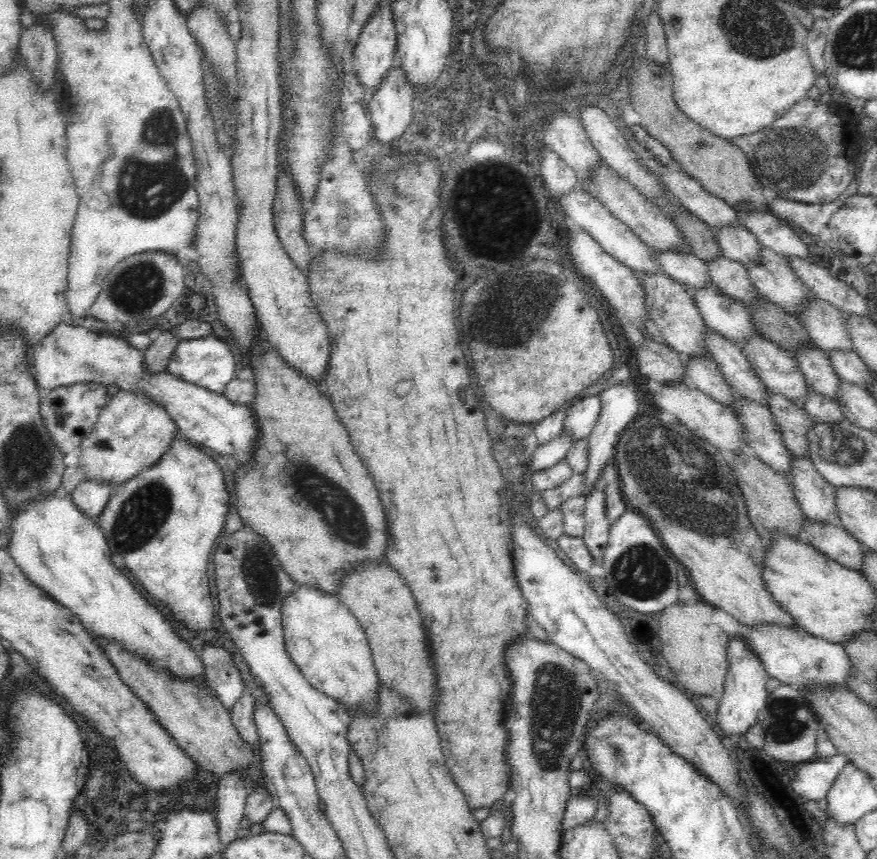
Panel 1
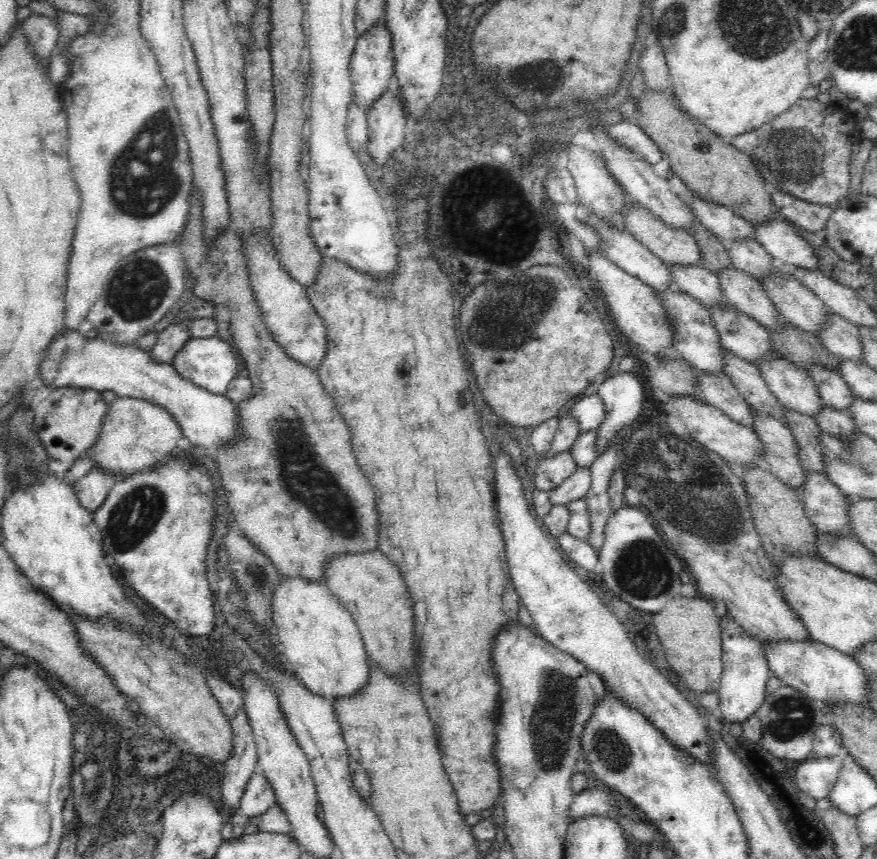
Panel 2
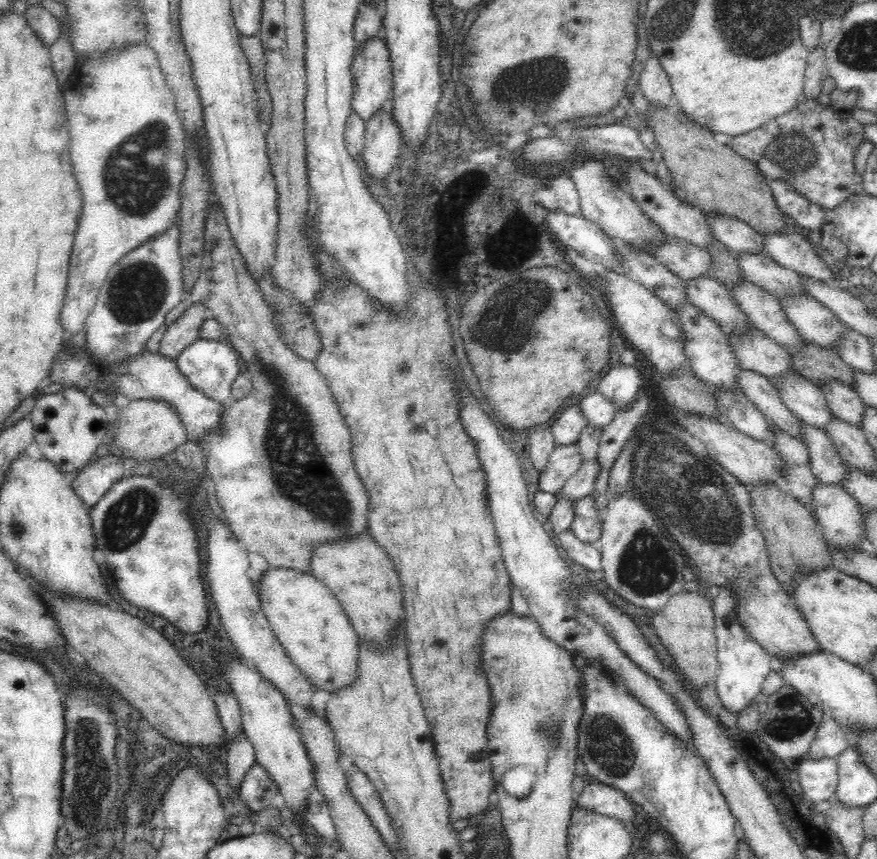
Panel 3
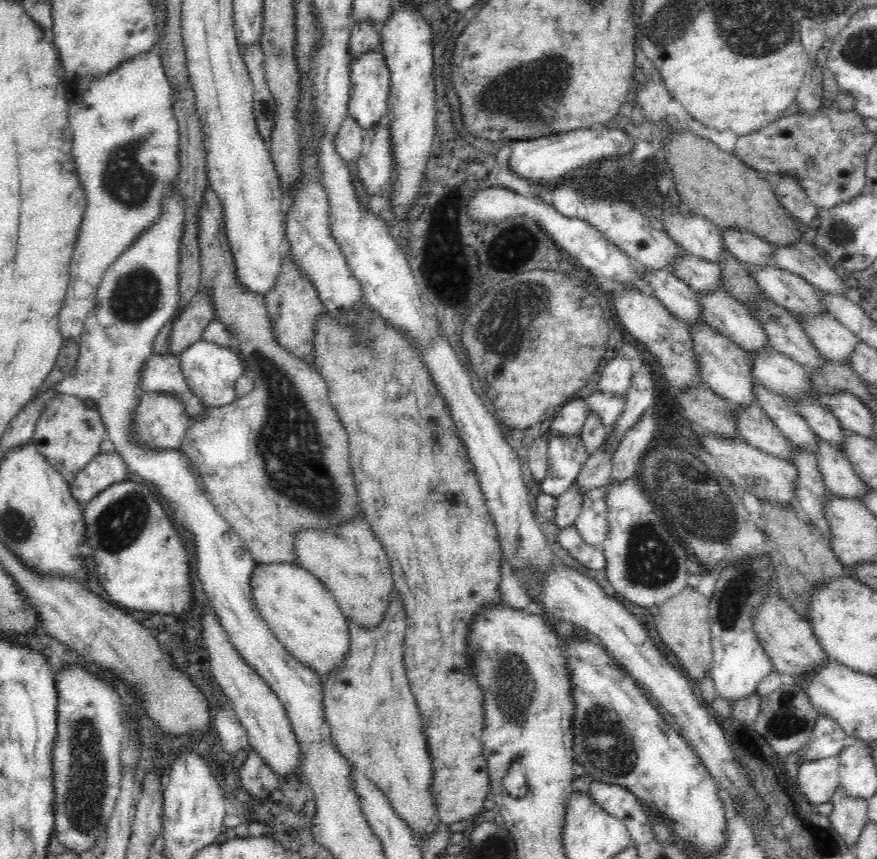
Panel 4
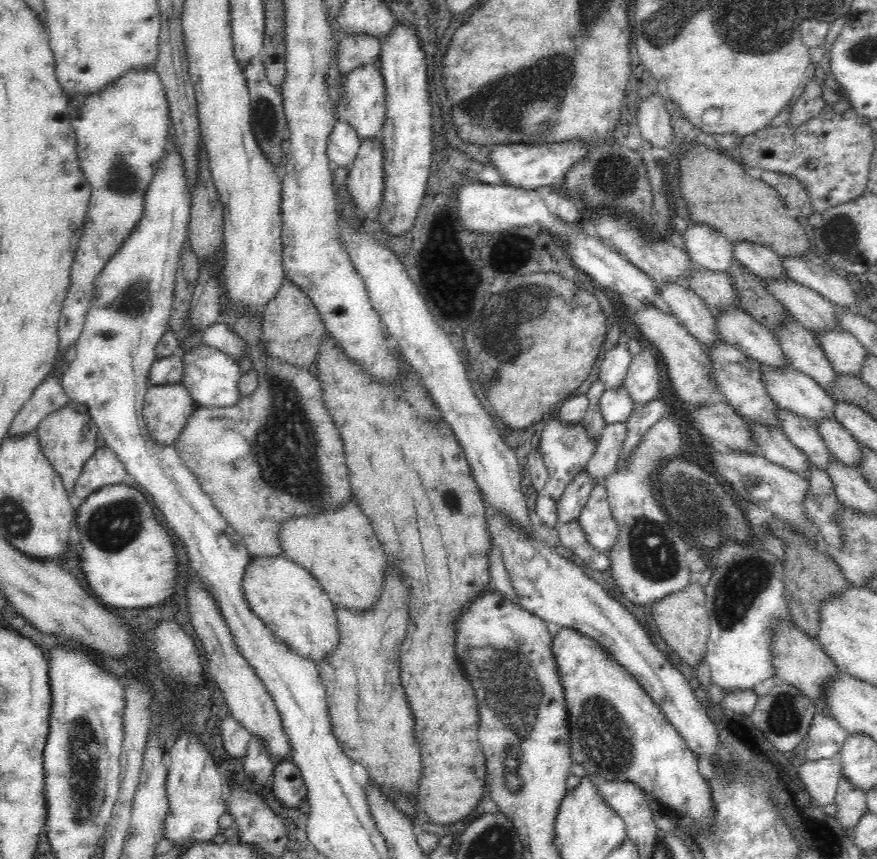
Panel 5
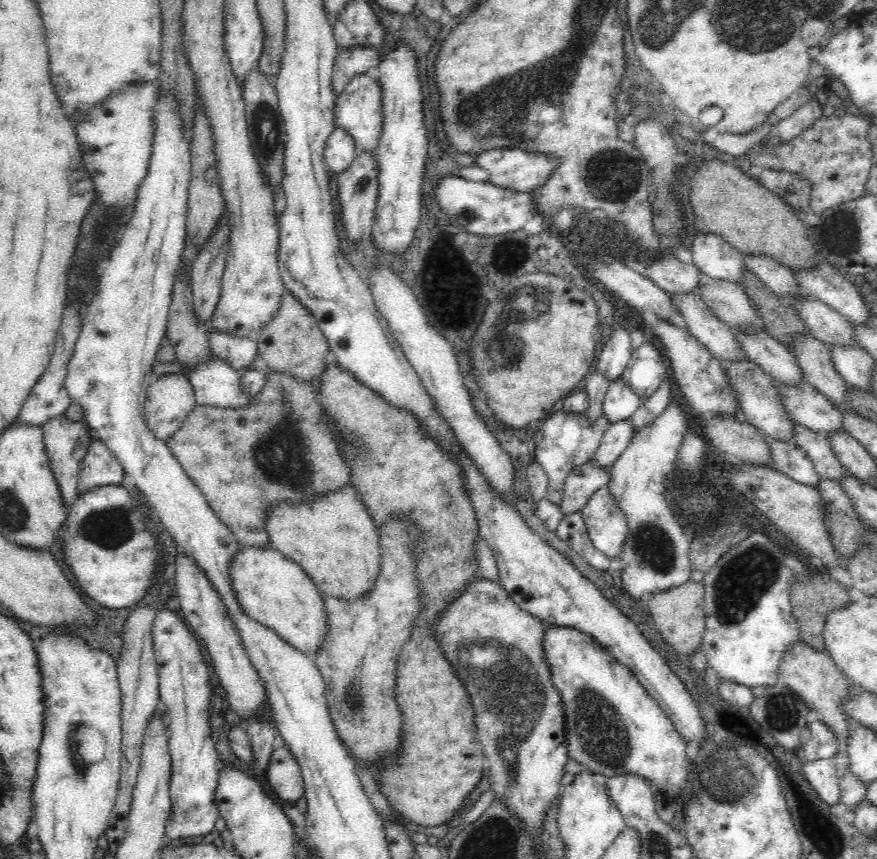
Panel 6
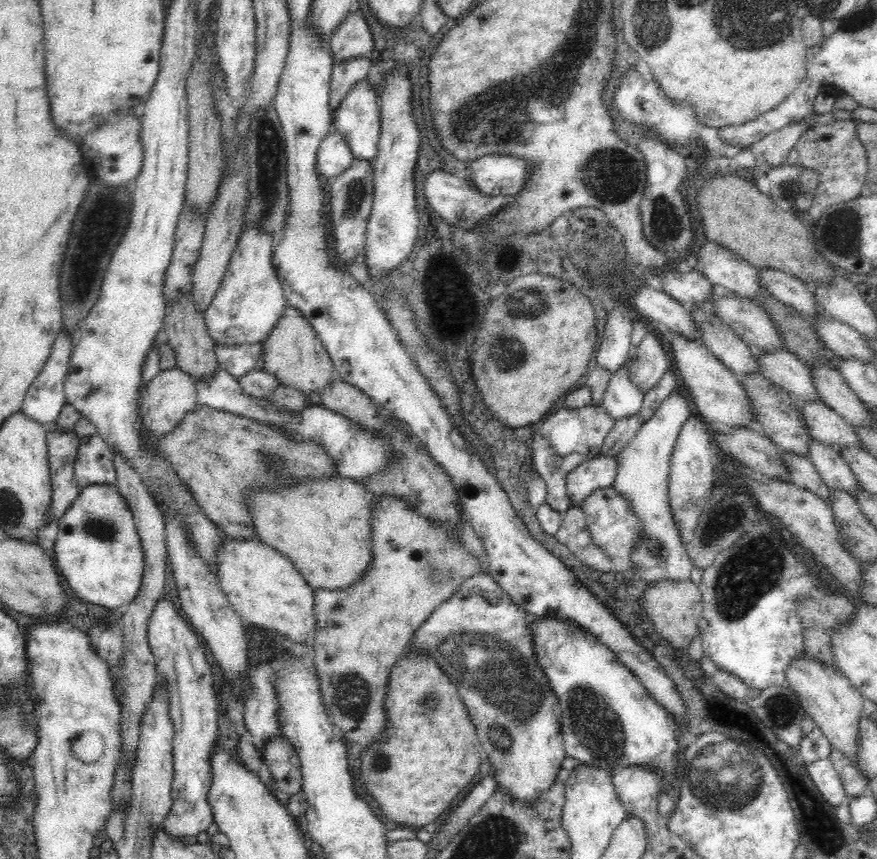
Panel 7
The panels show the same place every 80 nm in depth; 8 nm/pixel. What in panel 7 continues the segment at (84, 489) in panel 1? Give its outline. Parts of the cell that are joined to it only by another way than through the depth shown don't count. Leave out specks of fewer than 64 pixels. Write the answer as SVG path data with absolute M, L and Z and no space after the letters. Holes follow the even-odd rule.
M97 432L88 436L78 436L74 476L81 488L94 483L113 484L112 453L109 444L106 444Z

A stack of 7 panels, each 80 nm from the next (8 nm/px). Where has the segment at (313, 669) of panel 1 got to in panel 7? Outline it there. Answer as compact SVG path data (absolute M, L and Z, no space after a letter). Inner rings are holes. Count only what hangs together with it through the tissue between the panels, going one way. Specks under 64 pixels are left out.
M227 538L217 549L214 574L228 603L245 625L275 630L280 637L294 642L311 643L314 632L313 589L286 556L258 538Z

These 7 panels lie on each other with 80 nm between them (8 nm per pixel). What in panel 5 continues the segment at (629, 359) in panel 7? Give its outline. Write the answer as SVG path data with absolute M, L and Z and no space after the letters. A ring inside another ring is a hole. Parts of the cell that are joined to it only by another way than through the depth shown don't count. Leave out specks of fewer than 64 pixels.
M624 386L608 388L602 393L599 400L599 407L606 424L627 421L635 410L635 406L634 400Z

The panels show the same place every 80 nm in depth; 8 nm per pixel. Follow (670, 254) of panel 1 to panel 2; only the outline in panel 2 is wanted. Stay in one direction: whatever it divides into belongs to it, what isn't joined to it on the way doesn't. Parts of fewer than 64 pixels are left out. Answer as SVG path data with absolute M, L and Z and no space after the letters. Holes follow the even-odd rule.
M701 265L691 267L669 267L671 290L684 293L698 301L701 305L712 309L723 302L723 292L718 275Z

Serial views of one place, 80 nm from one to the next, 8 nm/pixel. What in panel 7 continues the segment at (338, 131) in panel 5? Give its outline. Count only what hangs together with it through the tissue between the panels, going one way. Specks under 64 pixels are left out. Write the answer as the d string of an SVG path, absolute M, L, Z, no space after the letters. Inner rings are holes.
M337 130L329 132L324 138L314 158L314 168L318 170L318 175L331 181L341 176L350 163L353 161L350 147L346 146L346 141Z

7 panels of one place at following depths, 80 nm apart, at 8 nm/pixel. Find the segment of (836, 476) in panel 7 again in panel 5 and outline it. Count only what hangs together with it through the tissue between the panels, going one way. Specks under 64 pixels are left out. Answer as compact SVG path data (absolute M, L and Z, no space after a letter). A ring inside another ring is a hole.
M780 407L777 408L777 415L781 422L781 430L792 444L795 444L809 458L810 464L827 472L831 452L814 423Z

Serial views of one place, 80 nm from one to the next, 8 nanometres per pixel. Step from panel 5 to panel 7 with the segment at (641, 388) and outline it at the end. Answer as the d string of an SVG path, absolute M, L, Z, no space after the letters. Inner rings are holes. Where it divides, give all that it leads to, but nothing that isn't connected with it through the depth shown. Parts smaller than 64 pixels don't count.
M649 327L648 332L637 345L635 361L629 368L631 381L646 393L662 378L662 374L668 368L670 368L668 352L658 336L652 333L652 327Z

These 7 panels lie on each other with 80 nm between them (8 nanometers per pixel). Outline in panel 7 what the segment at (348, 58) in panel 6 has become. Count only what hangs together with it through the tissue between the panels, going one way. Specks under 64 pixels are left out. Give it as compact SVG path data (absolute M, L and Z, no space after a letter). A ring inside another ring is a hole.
M352 58L342 64L333 64L329 92L329 108L334 114L336 108L344 102L347 94L360 82L365 81L371 66L366 58Z

